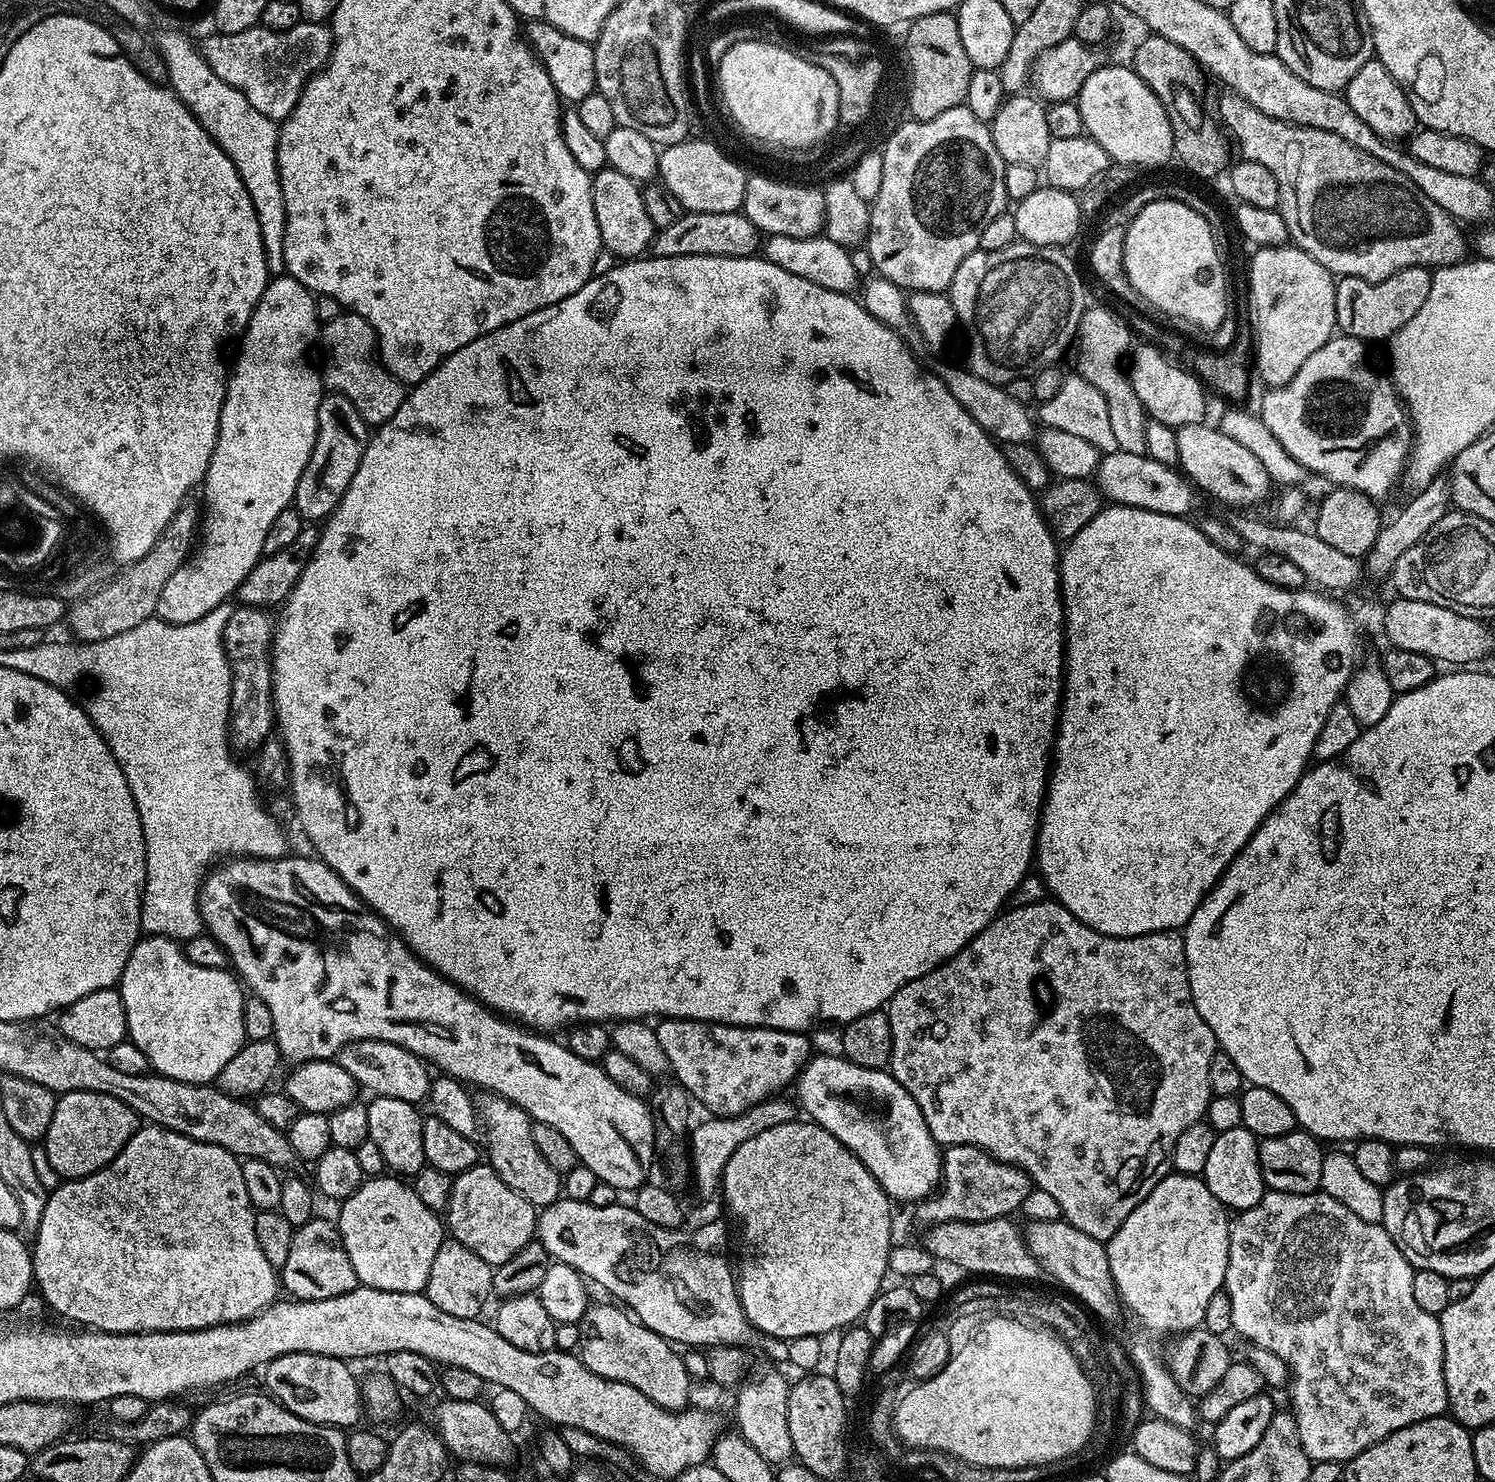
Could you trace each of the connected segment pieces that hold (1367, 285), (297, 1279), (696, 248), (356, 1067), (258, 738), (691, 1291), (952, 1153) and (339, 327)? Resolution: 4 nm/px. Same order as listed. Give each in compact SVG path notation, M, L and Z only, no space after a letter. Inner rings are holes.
M1403 268L1385 280L1363 280L1353 276L1342 276L1336 280L1336 326L1343 335L1357 336L1365 342L1387 341L1418 310L1430 295L1432 272L1426 268Z
M313 1218L293 1231L290 1255L282 1269L282 1288L298 1300L325 1300L358 1287L354 1266L344 1249L339 1227L328 1220Z
M685 211L676 222L659 230L652 239L651 255L671 256L755 256L762 248L760 229L746 218L743 211L726 214L706 214Z
M359 1040L340 1049L334 1059L342 1066L342 1070L354 1077L363 1091L365 1088L366 1091L372 1092L368 1094L373 1097L398 1098L402 1102L417 1106L423 1105L428 1099L429 1065L402 1046L394 1046L381 1040Z
M233 607L232 616L226 622L224 649L232 671L230 743L237 753L255 753L274 732L271 657L273 631L273 613L263 608Z
M561 1197L550 1206L539 1211L537 1215L537 1239L543 1248L547 1250L551 1259L554 1259L557 1263L574 1267L580 1272L582 1277L593 1285L598 1284L602 1286L608 1293L614 1296L612 1298L615 1301L624 1305L635 1316L635 1319L646 1325L648 1329L654 1330L656 1334L669 1343L678 1346L682 1344L684 1346L681 1347L684 1348L709 1348L718 1345L750 1348L750 1346L756 1345L758 1339L760 1339L760 1334L746 1318L745 1311L742 1310L740 1299L737 1296L735 1271L733 1265L730 1266L728 1260L728 1230L725 1224L720 1220L708 1222L698 1230L690 1233L686 1228L666 1229L643 1218L631 1205L626 1204L624 1206L622 1204L622 1202L617 1202L610 1206L600 1207L594 1206L587 1200Z
M949 1144L943 1149L940 1162L942 1187L938 1194L915 1205L916 1220L923 1226L941 1224L947 1220L986 1222L1008 1218L1022 1206L1026 1194L1034 1187L1031 1178L1014 1164L995 1160L988 1152L969 1144Z
M341 311L338 318L330 318L323 321L318 333L319 343L324 343L324 364L322 363L322 379L325 389L331 390L337 396L350 398L354 402L354 410L363 418L369 426L379 426L394 418L398 406L402 406L406 395L406 385L395 376L390 375L388 369L380 361L378 345L376 342L376 331L357 312Z

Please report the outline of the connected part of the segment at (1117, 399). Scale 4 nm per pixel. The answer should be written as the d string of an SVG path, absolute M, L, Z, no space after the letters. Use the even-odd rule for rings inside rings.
M1085 307L1074 341L1075 371L1105 396L1111 431L1119 451L1126 454L1145 454L1144 443L1148 440L1150 417L1144 411L1142 402L1138 402L1138 394L1134 394L1132 378L1126 367L1126 361L1134 348L1134 332L1129 325L1128 328L1108 308Z

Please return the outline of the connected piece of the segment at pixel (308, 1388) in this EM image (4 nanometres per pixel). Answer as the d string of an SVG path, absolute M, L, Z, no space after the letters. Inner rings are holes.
M295 1352L282 1354L267 1365L268 1384L273 1400L278 1400L287 1412L294 1413L311 1424L325 1424L327 1428L352 1430L361 1423L362 1384L345 1361L333 1356Z

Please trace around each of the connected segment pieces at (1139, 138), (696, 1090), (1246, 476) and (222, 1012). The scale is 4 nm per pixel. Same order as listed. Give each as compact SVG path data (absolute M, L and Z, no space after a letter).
M1101 66L1082 82L1082 90L1075 98L1078 110L1082 110L1084 131L1092 137L1102 150L1106 150L1109 161L1117 164L1127 164L1140 168L1156 168L1168 159L1172 160L1171 122L1167 117L1162 102L1155 96L1154 91L1133 71L1131 67Z
M664 1018L655 1025L656 1034L659 1042L662 1044L663 1050L666 1052L666 1058L669 1059L669 1069L675 1082L680 1084L688 1092L688 1095L698 1105L701 1104L704 1108L709 1108L709 1113L712 1116L738 1116L758 1106L763 1100L773 1099L784 1087L791 1085L793 1081L799 1077L804 1065L808 1063L810 1057L813 1055L814 1049L812 1044L807 1039L809 1038L803 1032L787 1032L786 1030L778 1030L777 1028L743 1028L742 1026L734 1026L733 1024L711 1024L705 1020L674 1020L671 1018Z
M1187 424L1175 429L1176 456L1180 459L1179 471L1187 476L1201 493L1209 492L1214 499L1221 500L1232 508L1240 508L1236 510L1248 510L1251 509L1248 508L1251 504L1262 503L1267 498L1268 491L1274 488L1265 466L1241 443L1227 437L1219 427L1211 428L1210 424Z
M145 935L136 941L120 975L118 991L126 1006L127 1039L146 1054L153 1073L187 1084L211 1085L222 1066L246 1043L242 1026L246 992L241 981L223 968L194 966L185 958L181 945L170 938Z

